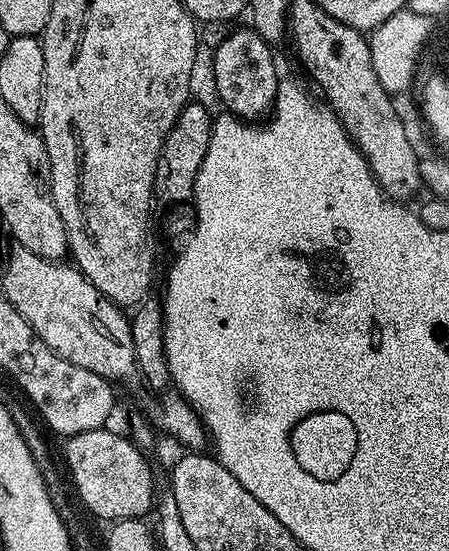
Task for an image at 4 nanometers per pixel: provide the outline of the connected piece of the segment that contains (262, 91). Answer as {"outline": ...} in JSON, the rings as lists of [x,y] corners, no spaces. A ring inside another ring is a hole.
{"outline":[[[233,30],[217,46],[213,54],[213,86],[221,97],[226,111],[232,112],[246,123],[264,119],[277,101],[277,66],[273,63],[274,47],[263,40],[256,30]]]}

